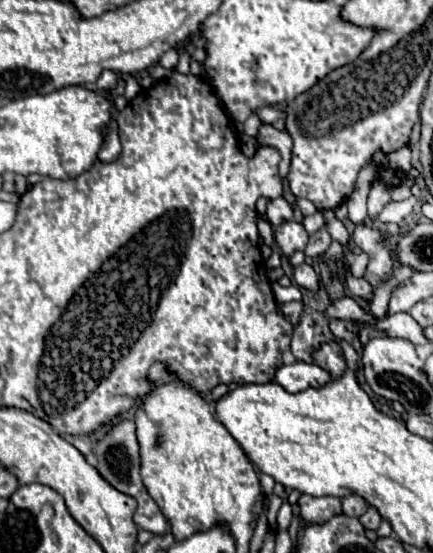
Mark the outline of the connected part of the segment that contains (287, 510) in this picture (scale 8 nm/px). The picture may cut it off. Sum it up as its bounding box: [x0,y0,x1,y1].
[278,502,292,530]

